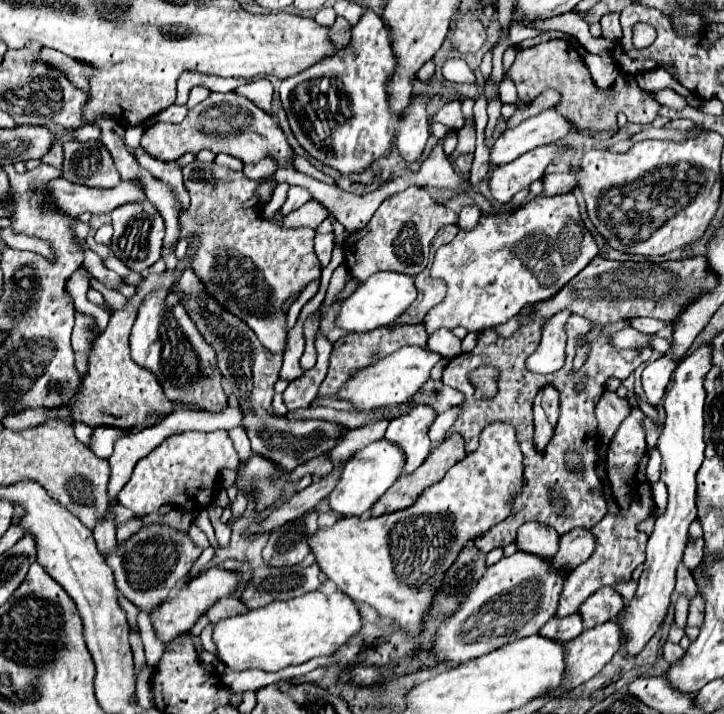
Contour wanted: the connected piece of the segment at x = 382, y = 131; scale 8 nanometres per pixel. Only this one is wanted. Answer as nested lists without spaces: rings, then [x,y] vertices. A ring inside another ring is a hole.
[[[362,7],[364,15],[352,27],[350,49],[280,83],[280,101],[296,141],[314,159],[342,175],[362,173],[380,157],[386,157],[394,145],[406,163],[414,163],[430,137],[426,107],[434,101],[434,95],[412,95],[402,113],[390,109],[388,83],[394,77],[396,59],[382,19],[370,7]]]

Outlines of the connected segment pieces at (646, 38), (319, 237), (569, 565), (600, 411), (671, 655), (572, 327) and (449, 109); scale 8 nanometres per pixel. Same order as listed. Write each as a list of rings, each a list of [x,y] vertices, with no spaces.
[[[636,23],[632,29],[632,43],[636,49],[644,49],[652,44],[656,31],[646,23]]]
[[[334,233],[317,234],[314,239],[314,249],[322,269],[330,265],[332,249],[334,249]]]
[[[576,527],[574,531],[568,531],[566,535],[562,535],[560,549],[554,555],[552,565],[554,569],[572,571],[594,553],[594,547],[596,547],[596,539],[594,539],[592,529]]]
[[[606,391],[596,407],[598,435],[600,435],[602,443],[606,443],[606,445],[610,443],[610,439],[614,437],[614,431],[618,431],[618,423],[622,423],[622,419],[626,419],[626,415],[630,415],[630,403],[622,397],[618,397],[616,393]]]
[[[670,641],[664,643],[664,659],[666,659],[668,663],[676,663],[678,659],[682,659],[682,655],[684,655],[684,649],[682,649],[680,645],[674,645],[674,643],[670,643]]]
[[[571,315],[566,323],[567,333],[587,333],[590,328],[590,321],[578,315]]]
[[[450,101],[446,105],[442,105],[434,115],[432,115],[432,121],[438,121],[446,127],[454,127],[454,129],[460,129],[464,125],[464,119],[462,119],[462,111],[460,111],[460,101]]]

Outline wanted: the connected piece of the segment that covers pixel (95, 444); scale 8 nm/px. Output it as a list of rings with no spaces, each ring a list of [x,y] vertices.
[[[96,427],[94,429],[94,433],[92,433],[92,439],[90,439],[90,449],[92,449],[92,453],[96,453],[98,457],[102,457],[102,459],[108,459],[110,455],[112,455],[112,447],[114,447],[114,443],[116,443],[116,439],[120,437],[120,435],[124,435],[124,433],[128,433],[126,429],[114,429],[114,427]]]

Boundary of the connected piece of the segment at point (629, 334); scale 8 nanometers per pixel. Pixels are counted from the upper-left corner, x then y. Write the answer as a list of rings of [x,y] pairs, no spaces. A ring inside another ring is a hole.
[[[627,327],[618,331],[609,337],[610,343],[616,349],[628,349],[636,347],[649,347],[649,342],[653,337],[652,334],[645,334],[635,330],[632,327]]]

